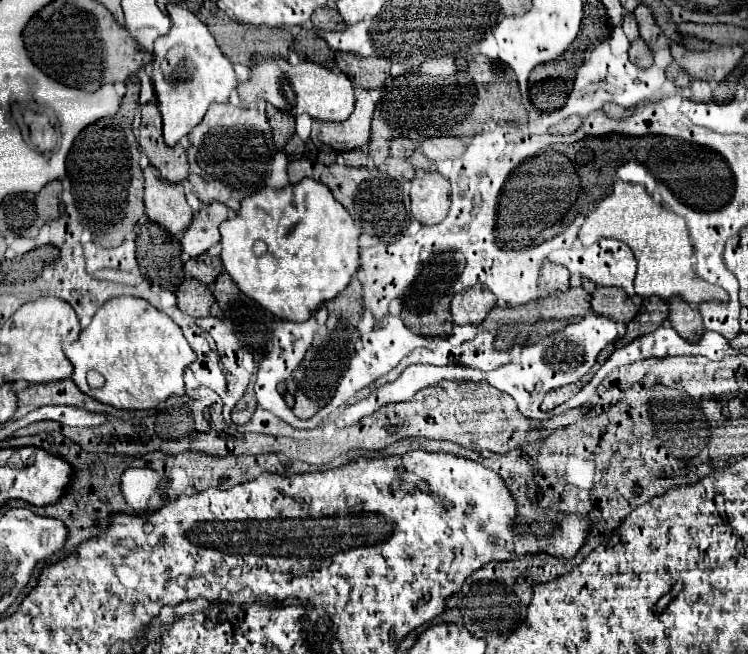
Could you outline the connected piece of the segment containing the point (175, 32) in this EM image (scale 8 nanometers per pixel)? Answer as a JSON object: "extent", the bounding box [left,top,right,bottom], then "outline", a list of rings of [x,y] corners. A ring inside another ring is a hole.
{"extent":[152,3,238,147],"outline":[[[168,3],[168,15],[172,19],[172,29],[154,41],[154,63],[152,63],[152,83],[158,99],[158,109],[162,113],[162,129],[164,129],[164,141],[172,147],[180,141],[180,137],[188,135],[194,125],[198,125],[212,101],[228,101],[230,91],[236,87],[238,79],[234,75],[232,63],[228,57],[220,51],[214,37],[210,35],[208,27],[186,7],[180,7],[180,3]],[[170,49],[184,51],[182,61],[178,67],[166,75],[170,83],[162,83],[162,61],[166,59]]]}

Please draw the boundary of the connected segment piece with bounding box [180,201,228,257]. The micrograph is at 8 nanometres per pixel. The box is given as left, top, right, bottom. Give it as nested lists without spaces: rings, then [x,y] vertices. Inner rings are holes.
[[[214,201],[204,205],[198,213],[194,213],[194,219],[190,221],[190,227],[180,237],[182,251],[190,257],[198,257],[206,253],[214,243],[220,241],[218,225],[228,217],[228,207]]]

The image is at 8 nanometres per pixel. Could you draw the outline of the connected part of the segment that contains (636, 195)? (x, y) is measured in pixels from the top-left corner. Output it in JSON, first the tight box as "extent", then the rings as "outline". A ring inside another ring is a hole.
{"extent":[578,181,728,303],"outline":[[[616,181],[614,191],[588,209],[578,231],[578,239],[584,247],[588,247],[600,237],[620,239],[634,251],[638,261],[634,289],[640,297],[658,295],[660,299],[670,299],[672,295],[680,295],[686,303],[728,301],[728,293],[722,287],[710,285],[696,275],[692,265],[692,245],[684,219],[672,209],[658,205],[644,185]]]}

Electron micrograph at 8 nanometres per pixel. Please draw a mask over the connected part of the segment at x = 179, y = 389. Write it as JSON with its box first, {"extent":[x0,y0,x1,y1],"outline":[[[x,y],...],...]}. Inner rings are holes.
{"extent":[66,297,196,409],"outline":[[[114,297],[98,307],[92,323],[66,347],[66,357],[74,365],[72,379],[86,395],[118,409],[154,409],[170,395],[184,393],[184,369],[196,353],[182,335],[182,329],[162,311],[140,297]],[[90,369],[106,377],[106,385],[94,389],[86,381]]]}

